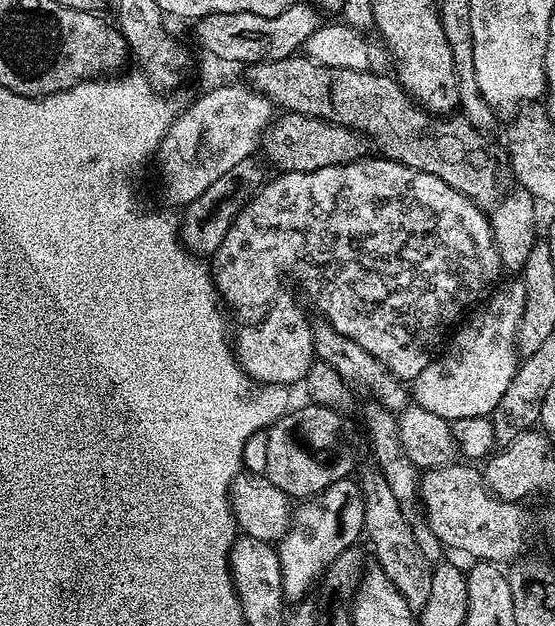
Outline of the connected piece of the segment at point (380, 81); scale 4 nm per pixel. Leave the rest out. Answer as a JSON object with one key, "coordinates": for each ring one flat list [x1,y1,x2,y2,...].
{"coordinates":[[296,53,281,60,263,60,261,63,248,64,248,86,273,103,274,108,294,115,306,115,322,119,335,125,350,127,353,131,365,136,377,147,386,159,407,165,411,169,419,169,423,173,431,173,431,177,439,177,439,181,447,181,451,189,459,189,459,193,473,200,473,204,482,209,492,209,511,187,511,168,507,155,489,140,490,136,480,131,460,114,453,113,448,117,433,114,425,110,403,90,392,74,377,74,370,70,356,71,347,68,331,68,317,64,304,54]]}

